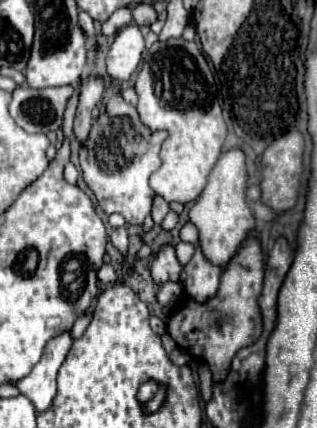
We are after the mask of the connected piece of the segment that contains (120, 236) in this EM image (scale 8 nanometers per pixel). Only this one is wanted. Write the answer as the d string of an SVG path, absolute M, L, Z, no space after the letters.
M115 228L115 230L111 232L109 240L111 240L111 244L113 244L113 246L123 254L123 256L127 256L129 240L127 240L127 230L125 230L125 228Z

